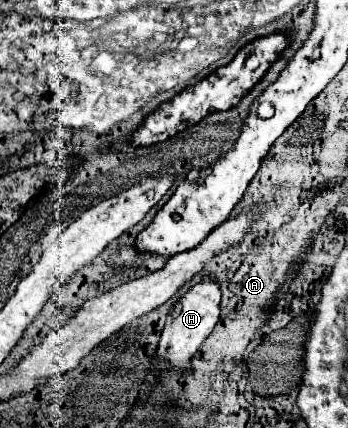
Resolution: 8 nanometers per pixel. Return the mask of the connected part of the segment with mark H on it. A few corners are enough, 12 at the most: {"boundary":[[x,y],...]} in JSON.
{"boundary":[[213,274],[171,308],[157,360],[187,370],[219,320]]}

